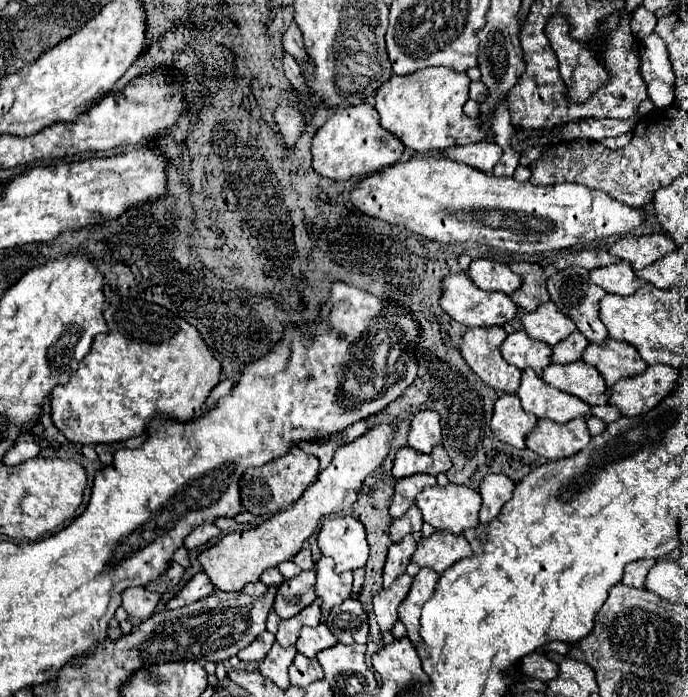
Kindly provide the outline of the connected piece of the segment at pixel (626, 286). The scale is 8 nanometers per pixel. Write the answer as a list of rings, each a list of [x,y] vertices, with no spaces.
[[[623,260],[595,268],[589,274],[591,274],[589,278],[593,284],[601,286],[605,292],[621,294],[621,296],[631,296],[635,290],[639,290],[645,284],[645,280],[641,280],[633,272],[633,268]]]

